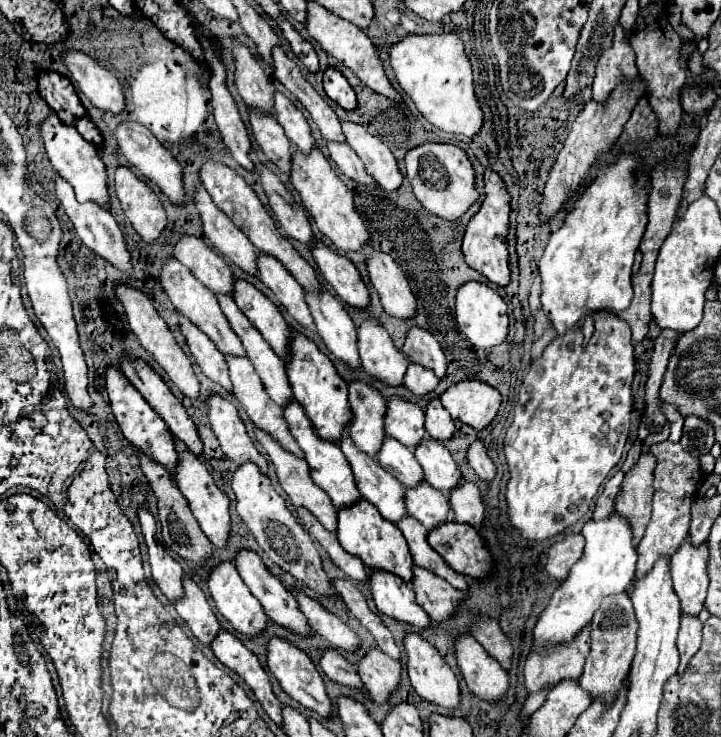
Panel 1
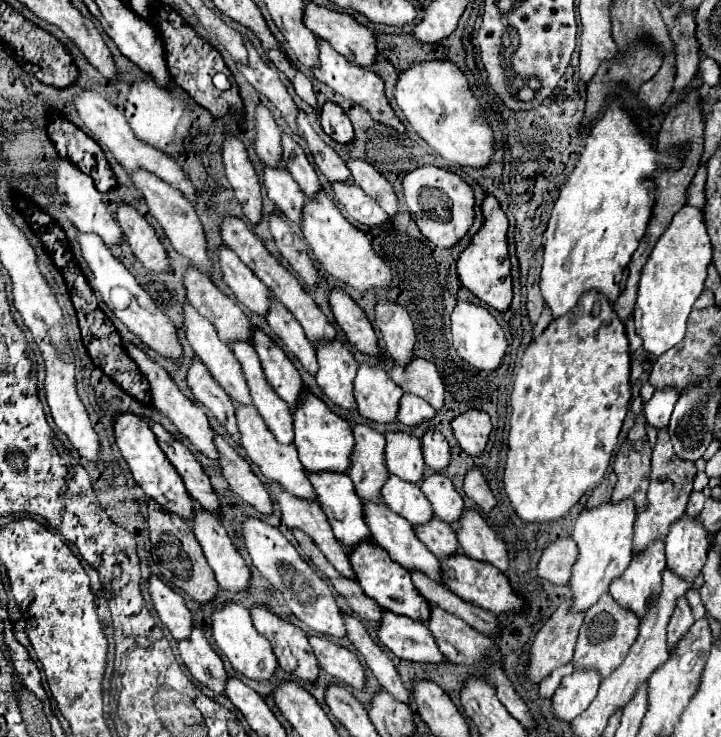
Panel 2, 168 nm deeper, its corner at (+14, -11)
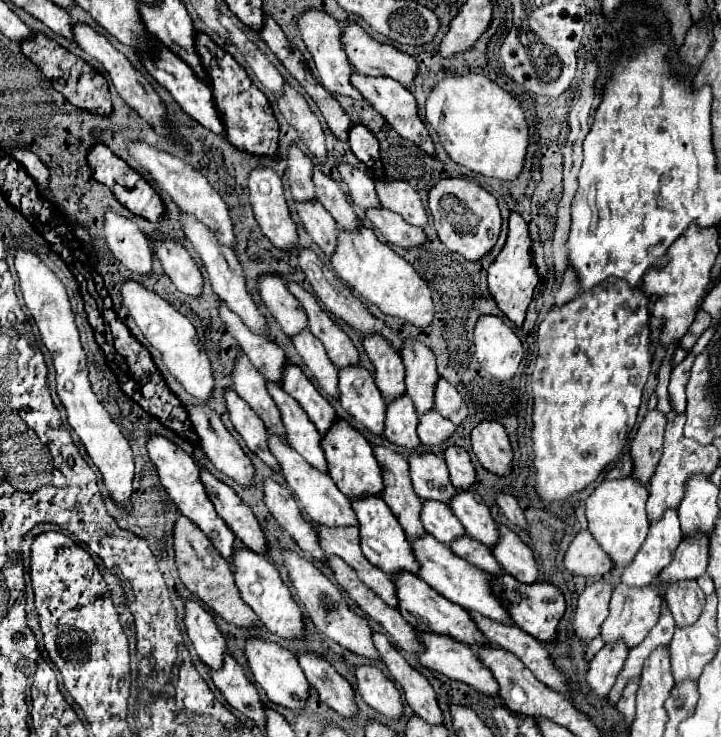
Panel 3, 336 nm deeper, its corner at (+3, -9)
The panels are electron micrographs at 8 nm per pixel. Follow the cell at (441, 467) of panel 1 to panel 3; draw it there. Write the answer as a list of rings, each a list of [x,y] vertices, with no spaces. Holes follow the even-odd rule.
[[[459,491],[451,499],[451,511],[463,523],[469,537],[487,547],[495,547],[499,539],[499,527],[491,517],[489,505],[481,499],[479,493]]]

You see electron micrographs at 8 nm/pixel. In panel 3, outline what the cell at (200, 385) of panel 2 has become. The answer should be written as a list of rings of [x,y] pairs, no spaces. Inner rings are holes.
[[[227,389],[225,391],[225,401],[227,401],[231,423],[235,425],[235,429],[239,431],[239,435],[245,439],[247,447],[267,467],[271,467],[275,473],[281,473],[279,463],[275,461],[275,457],[271,455],[271,451],[267,447],[267,429],[265,429],[263,421],[259,419],[259,415],[233,389]]]

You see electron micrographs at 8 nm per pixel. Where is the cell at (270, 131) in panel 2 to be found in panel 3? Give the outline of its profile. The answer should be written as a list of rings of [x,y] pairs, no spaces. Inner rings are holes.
[[[289,147],[289,183],[295,201],[315,201],[315,185],[311,181],[313,161],[297,147]]]

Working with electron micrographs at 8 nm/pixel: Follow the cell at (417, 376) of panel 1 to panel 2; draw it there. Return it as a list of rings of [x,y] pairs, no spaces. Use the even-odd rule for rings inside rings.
[[[408,393],[402,395],[398,421],[402,421],[404,425],[418,425],[426,419],[432,419],[434,415],[436,415],[436,411],[428,403],[424,403],[424,399],[408,395]]]

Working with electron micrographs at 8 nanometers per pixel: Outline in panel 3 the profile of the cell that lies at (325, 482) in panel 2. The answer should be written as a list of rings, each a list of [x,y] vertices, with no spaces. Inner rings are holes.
[[[363,497],[363,499],[353,501],[353,509],[355,509],[355,515],[359,519],[361,549],[363,549],[365,557],[375,567],[383,569],[383,573],[387,573],[389,577],[395,577],[403,571],[409,571],[409,573],[417,575],[419,563],[415,561],[415,553],[411,549],[411,543],[407,541],[407,535],[403,533],[403,527],[399,525],[399,521],[391,513],[391,509],[385,505],[385,501],[381,497]]]

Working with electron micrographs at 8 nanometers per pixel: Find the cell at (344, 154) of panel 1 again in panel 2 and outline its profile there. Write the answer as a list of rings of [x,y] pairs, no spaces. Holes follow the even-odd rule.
[[[332,183],[332,189],[334,189],[336,199],[344,205],[344,211],[352,219],[356,219],[364,225],[370,225],[370,227],[388,221],[388,215],[358,185],[354,185],[354,183]]]

